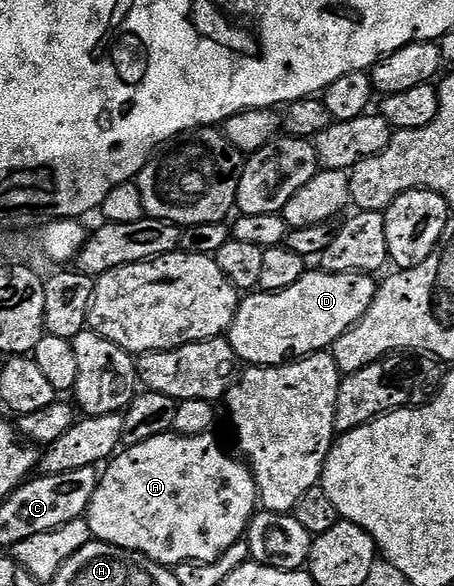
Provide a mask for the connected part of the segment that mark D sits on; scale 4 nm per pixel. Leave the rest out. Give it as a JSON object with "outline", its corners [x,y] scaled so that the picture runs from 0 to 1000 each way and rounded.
{"outline":[[[678,462],[645,490],[628,490],[628,497],[584,500],[555,498],[537,505],[526,515],[526,527],[504,563],[504,580],[513,599],[526,608],[529,618],[553,626],[586,626],[621,623],[652,606],[683,606],[727,597],[773,555],[813,531],[826,509],[830,491],[828,474],[815,466],[716,466],[709,462]]]}

